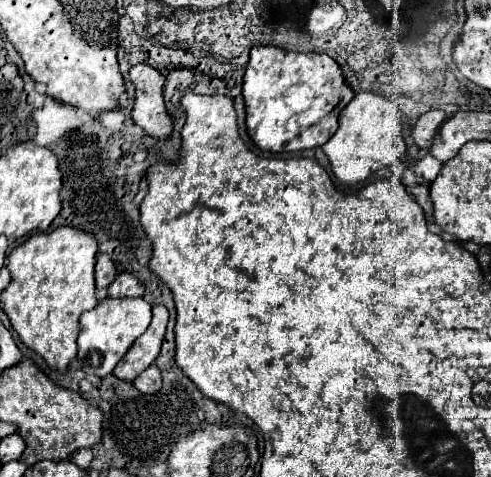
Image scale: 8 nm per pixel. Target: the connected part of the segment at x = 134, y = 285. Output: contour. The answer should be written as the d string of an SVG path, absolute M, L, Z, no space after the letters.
M119 273L109 285L109 297L141 297L145 287L131 273Z

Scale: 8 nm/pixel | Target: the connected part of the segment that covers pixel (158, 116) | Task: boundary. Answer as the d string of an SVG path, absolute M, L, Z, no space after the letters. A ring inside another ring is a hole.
M149 65L131 67L131 81L135 83L137 97L133 107L133 121L147 135L167 139L173 133L173 121L163 103L163 75Z

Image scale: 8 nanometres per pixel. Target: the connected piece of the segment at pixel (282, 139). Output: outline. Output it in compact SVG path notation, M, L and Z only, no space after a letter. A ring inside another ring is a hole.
M253 47L243 79L247 129L263 151L303 151L321 147L337 131L339 113L353 99L341 67L323 53L289 53L277 47Z

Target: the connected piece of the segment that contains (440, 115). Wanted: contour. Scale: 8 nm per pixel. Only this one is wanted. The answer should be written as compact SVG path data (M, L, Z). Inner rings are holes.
M431 109L427 113L423 113L419 119L417 119L417 125L413 127L413 141L421 147L421 149L431 149L433 145L433 139L439 131L439 127L443 125L443 121L447 119L447 113L441 111L441 109Z

